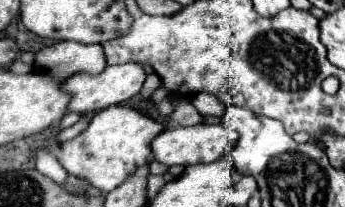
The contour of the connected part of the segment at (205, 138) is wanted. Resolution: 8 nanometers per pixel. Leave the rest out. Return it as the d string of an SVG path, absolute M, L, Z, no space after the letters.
M195 124L189 128L169 128L163 130L153 142L151 142L151 150L155 160L173 166L173 164L181 164L181 166L191 166L191 164L207 164L213 162L217 158L221 158L223 154L227 154L239 140L239 134L235 130L231 130L229 126L223 124Z

